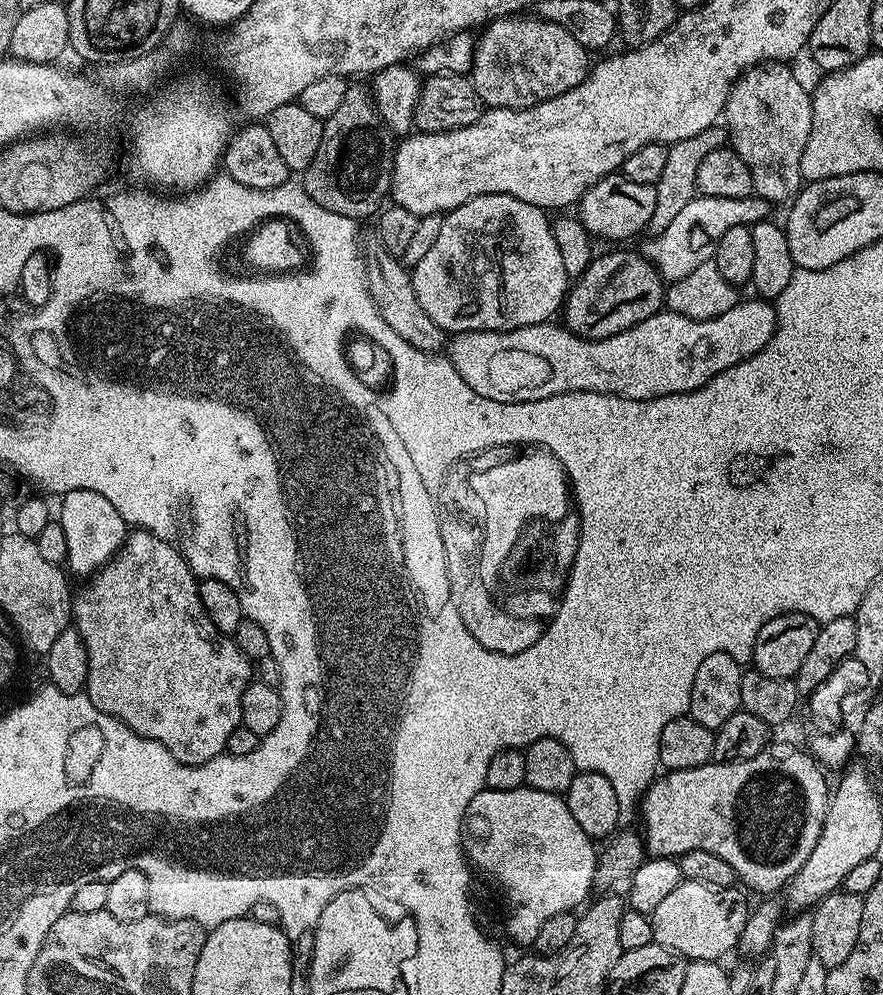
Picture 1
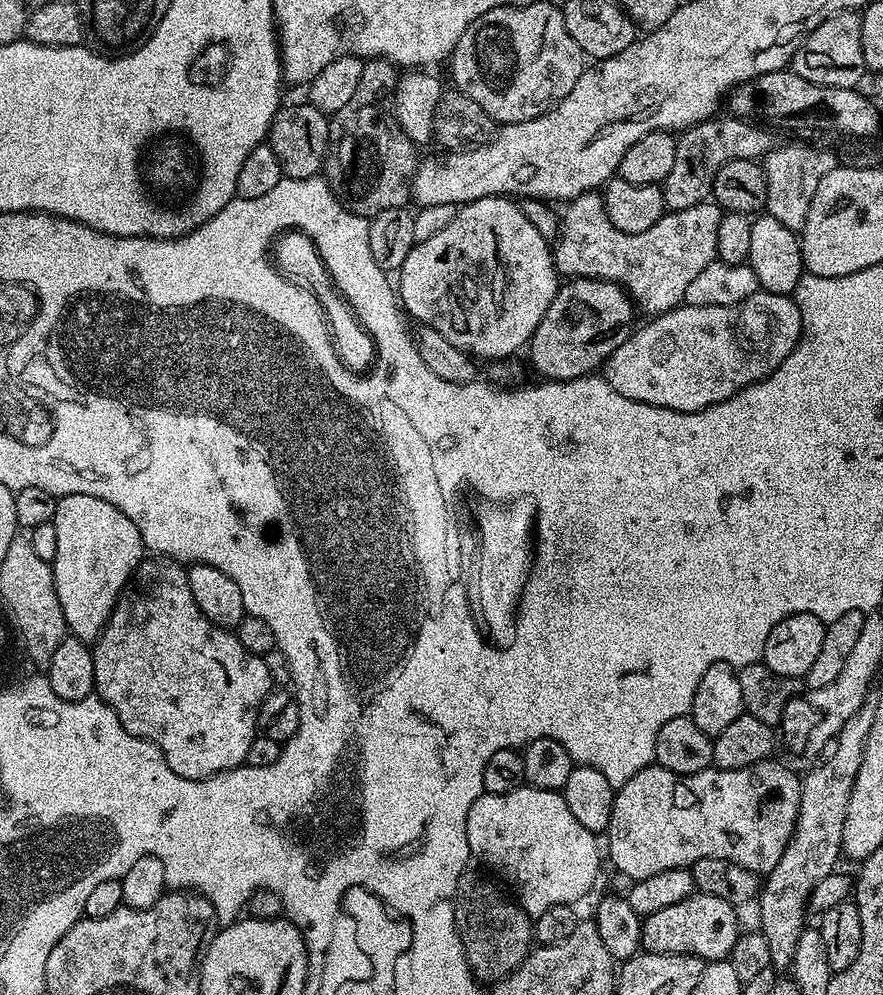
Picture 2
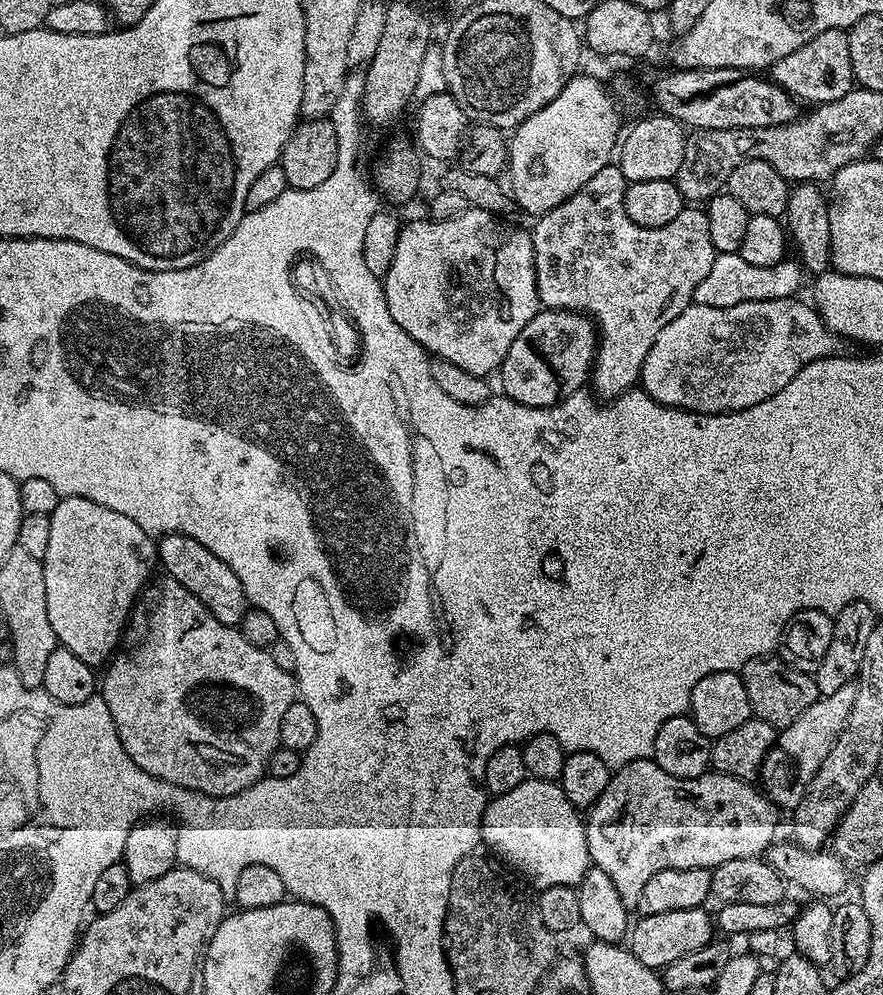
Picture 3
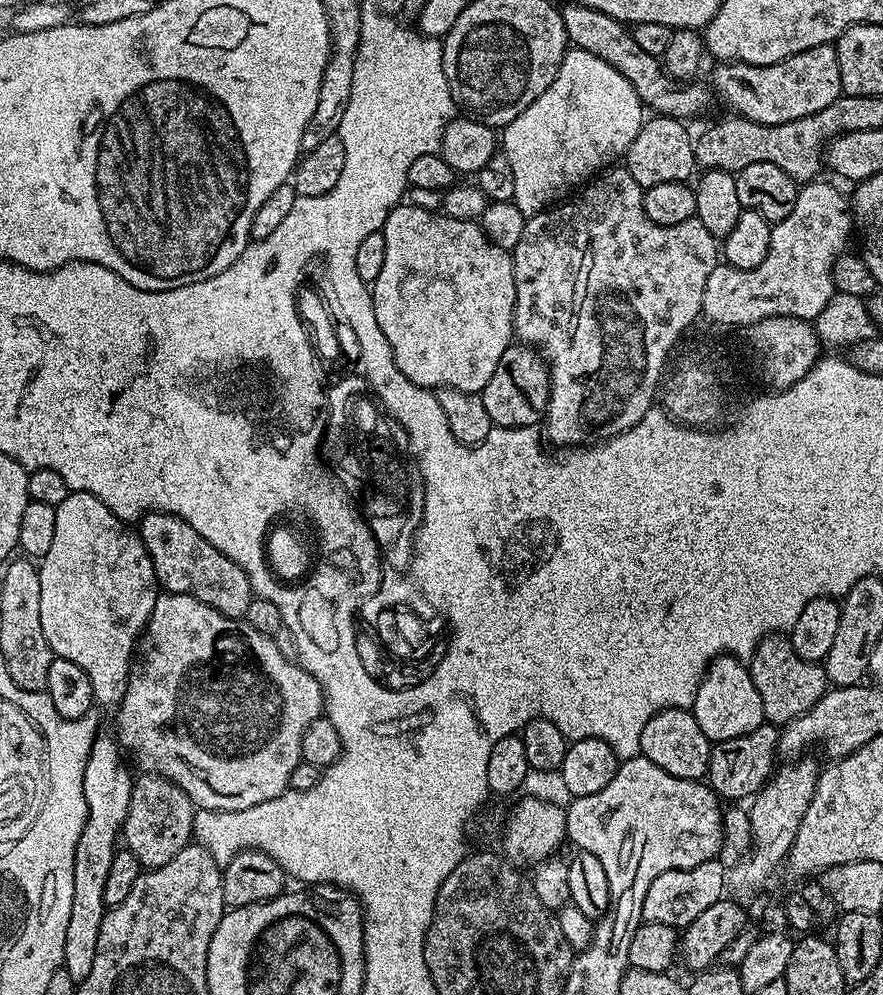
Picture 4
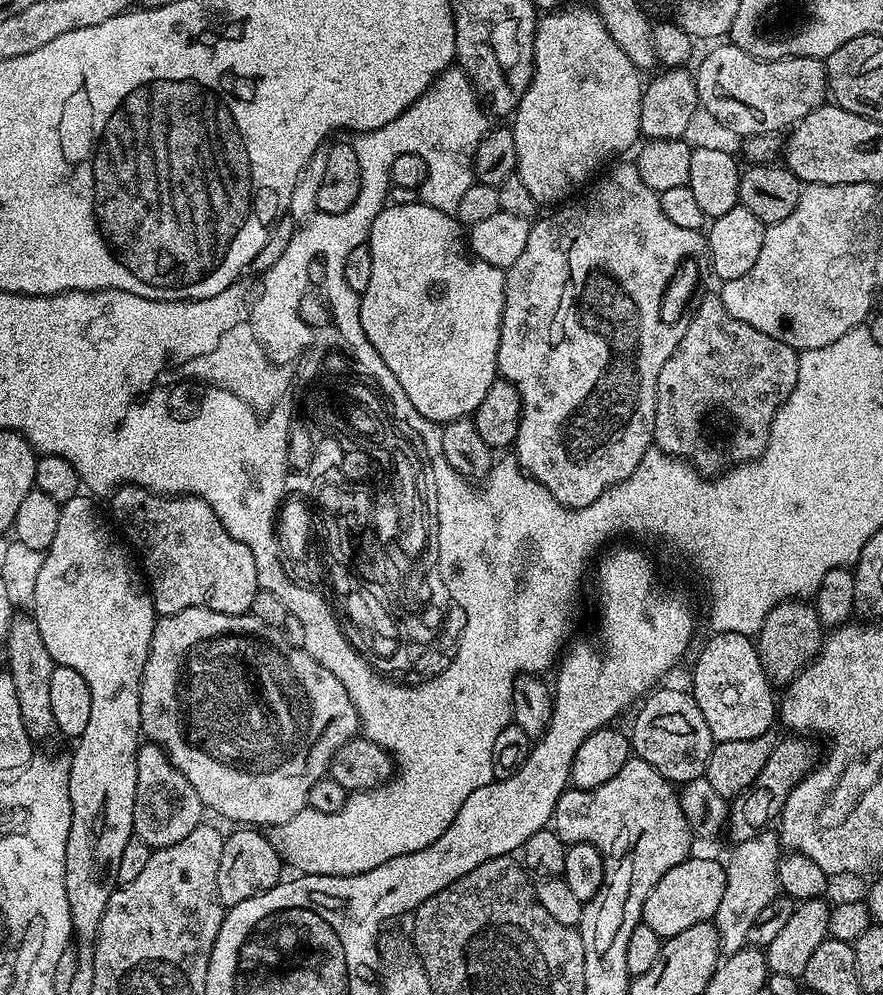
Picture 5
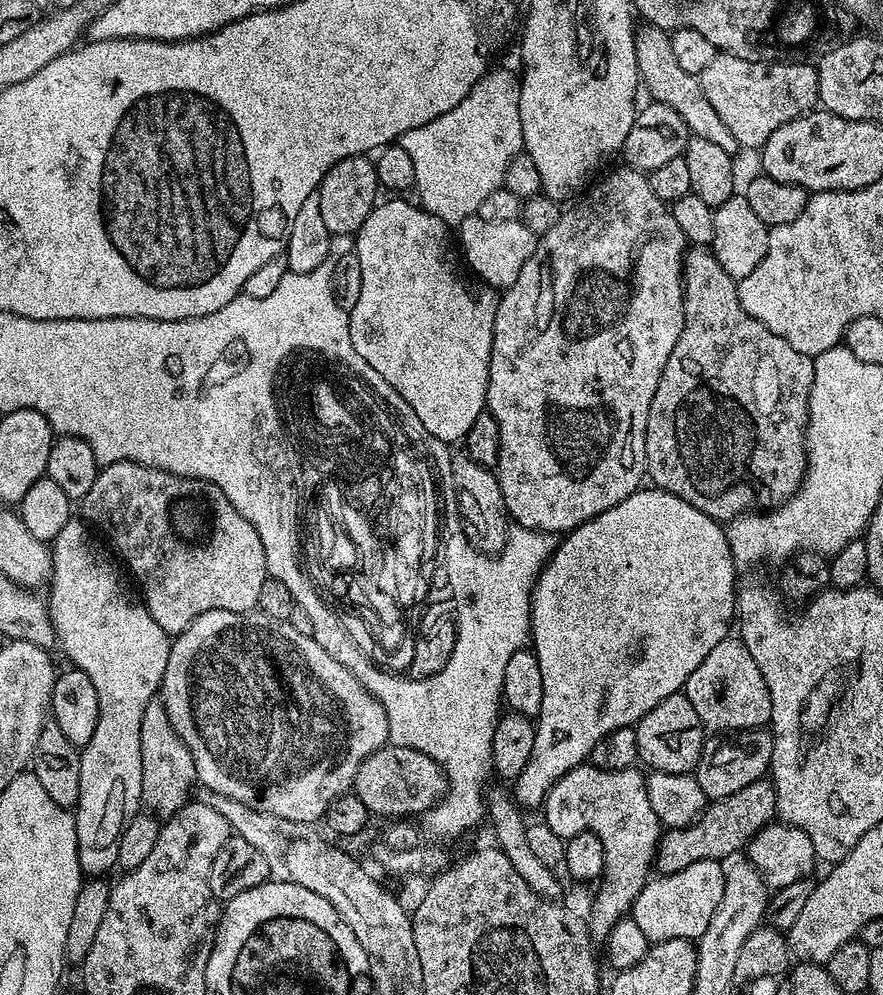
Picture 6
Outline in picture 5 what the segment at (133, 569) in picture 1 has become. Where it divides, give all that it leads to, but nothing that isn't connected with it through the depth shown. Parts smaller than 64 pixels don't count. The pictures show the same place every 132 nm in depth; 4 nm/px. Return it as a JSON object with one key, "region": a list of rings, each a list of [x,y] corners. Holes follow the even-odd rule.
{"region":[[[191,608],[178,610],[178,614],[161,616],[154,626],[154,634],[150,638],[150,650],[146,658],[146,666],[140,679],[140,731],[151,743],[158,745],[170,758],[182,774],[198,790],[198,798],[209,813],[217,812],[228,820],[236,820],[240,826],[275,826],[290,822],[294,814],[308,807],[310,786],[318,782],[328,771],[328,764],[341,746],[354,739],[360,732],[360,719],[354,710],[354,702],[350,702],[350,694],[346,694],[346,686],[326,670],[303,648],[295,648],[286,642],[281,629],[266,626],[266,622],[258,622],[251,614],[231,616],[215,612],[209,608]]]}

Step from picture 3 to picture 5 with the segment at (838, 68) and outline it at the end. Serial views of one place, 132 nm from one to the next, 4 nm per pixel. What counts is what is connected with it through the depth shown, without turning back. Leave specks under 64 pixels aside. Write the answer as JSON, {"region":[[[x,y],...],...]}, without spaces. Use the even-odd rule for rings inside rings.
{"region":[[[720,42],[712,47],[716,46],[694,68],[696,99],[703,111],[705,108],[737,138],[767,132],[783,133],[825,103],[829,95],[828,70],[824,60],[801,56],[760,60],[731,42]]]}

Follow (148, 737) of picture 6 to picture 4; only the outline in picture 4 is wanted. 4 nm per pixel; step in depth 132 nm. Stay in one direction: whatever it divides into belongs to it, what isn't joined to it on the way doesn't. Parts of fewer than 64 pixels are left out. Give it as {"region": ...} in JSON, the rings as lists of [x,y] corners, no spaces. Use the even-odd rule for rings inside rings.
{"region":[[[153,772],[137,775],[132,782],[130,806],[124,819],[122,840],[127,851],[138,858],[141,869],[151,870],[166,866],[174,854],[178,854],[186,845],[193,843],[192,823],[197,809],[192,799],[174,782],[162,778]]]}

